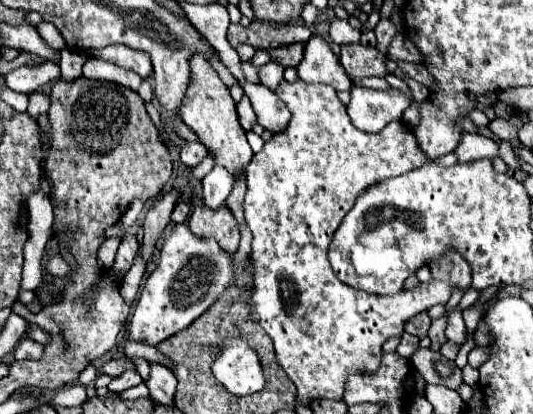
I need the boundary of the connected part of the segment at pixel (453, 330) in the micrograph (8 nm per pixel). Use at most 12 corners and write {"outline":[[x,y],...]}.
{"outline":[[453,309],[445,335],[461,347],[465,343],[467,327],[461,311]]}

